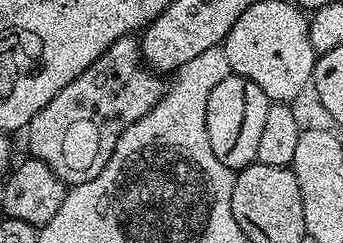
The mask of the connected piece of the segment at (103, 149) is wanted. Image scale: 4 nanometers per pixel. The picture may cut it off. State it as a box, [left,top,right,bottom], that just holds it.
[27,37,162,187]

